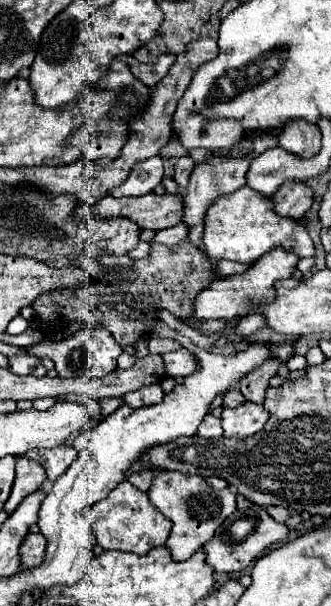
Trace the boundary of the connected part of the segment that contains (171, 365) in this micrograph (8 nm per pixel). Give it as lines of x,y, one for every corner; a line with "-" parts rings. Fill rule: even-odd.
181,348
177,352
161,354
161,358
163,358
163,364
165,364
165,374
173,376
173,378
187,376
187,374
195,372
195,368
199,368
199,358
185,348

